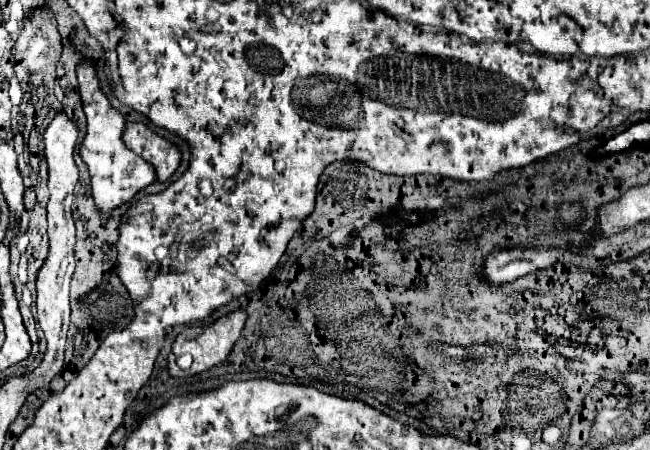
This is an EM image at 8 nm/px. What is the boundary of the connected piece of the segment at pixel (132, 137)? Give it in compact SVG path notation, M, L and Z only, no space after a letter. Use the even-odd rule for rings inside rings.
M142 123L126 125L124 145L154 167L156 181L168 181L180 163L180 151Z

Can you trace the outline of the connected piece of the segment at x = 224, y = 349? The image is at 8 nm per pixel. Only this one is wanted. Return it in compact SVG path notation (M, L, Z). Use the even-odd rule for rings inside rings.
M236 309L236 311L232 311L232 313L228 313L228 315L220 317L220 319L216 319L216 321L210 323L208 327L188 327L188 329L184 329L184 331L176 337L176 341L174 341L174 345L172 345L172 351L170 351L170 357L168 357L168 371L170 371L170 375L172 375L172 377L186 377L186 371L182 371L182 369L176 365L176 357L182 355L182 353L192 353L192 357L194 357L194 363L192 363L188 375L206 371L206 369L210 369L210 367L222 363L222 361L228 357L230 349L234 347L236 339L240 337L240 331L242 331L242 327L244 327L244 321L246 321L246 311L244 311L244 309Z

